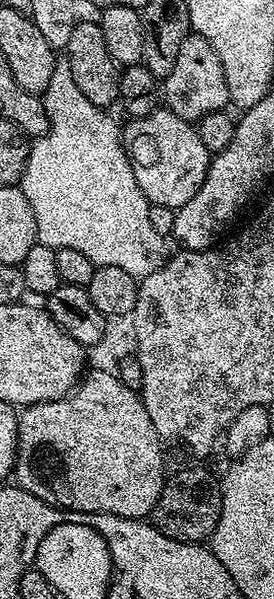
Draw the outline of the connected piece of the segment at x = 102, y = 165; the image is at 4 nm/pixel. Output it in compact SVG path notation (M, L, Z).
M64 55L58 56L47 91L41 98L47 111L49 132L32 142L27 167L19 182L35 213L38 244L51 246L55 250L72 247L87 255L95 266L119 267L127 271L127 275L138 279L159 271L167 260L167 238L159 235L151 223L149 201L139 183L135 183L135 171L121 142L122 126L113 122L109 114L112 112L91 103L91 99L79 91L75 78L71 76L71 63Z

